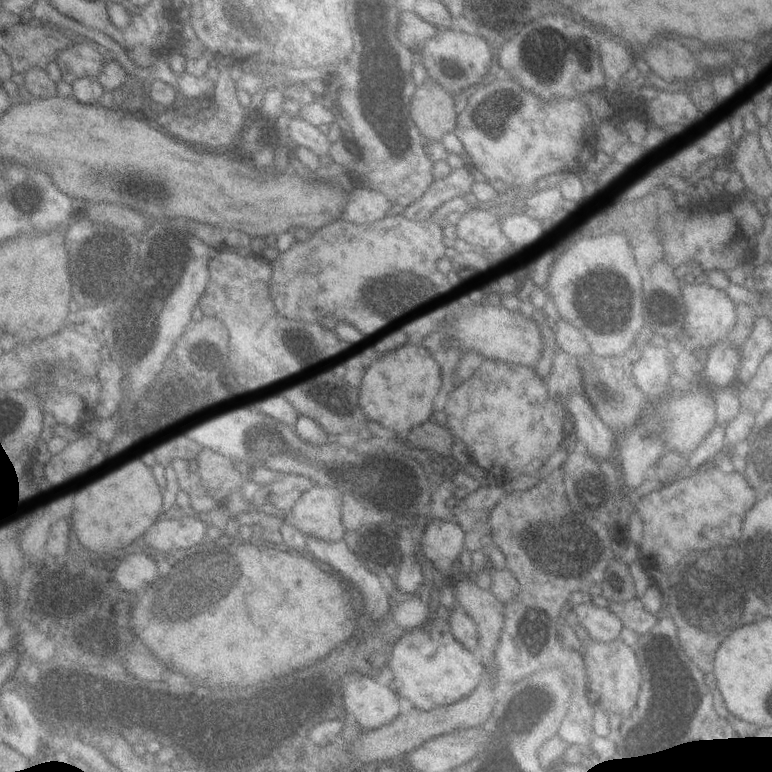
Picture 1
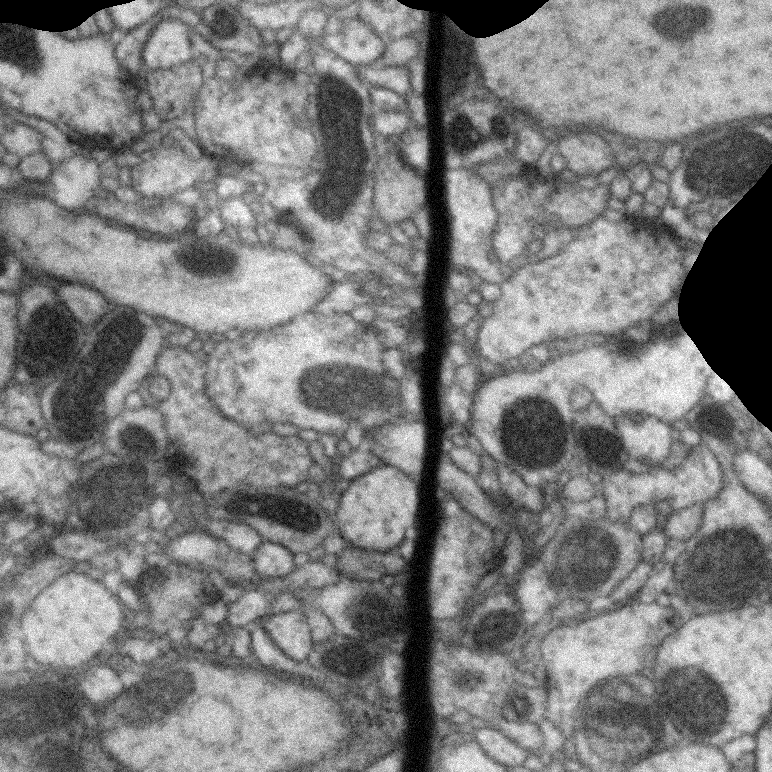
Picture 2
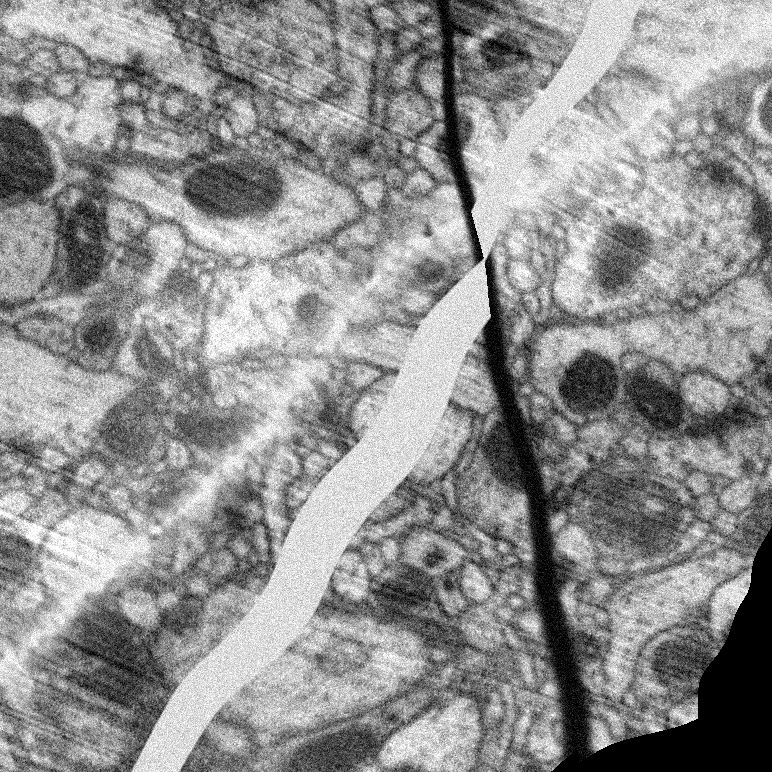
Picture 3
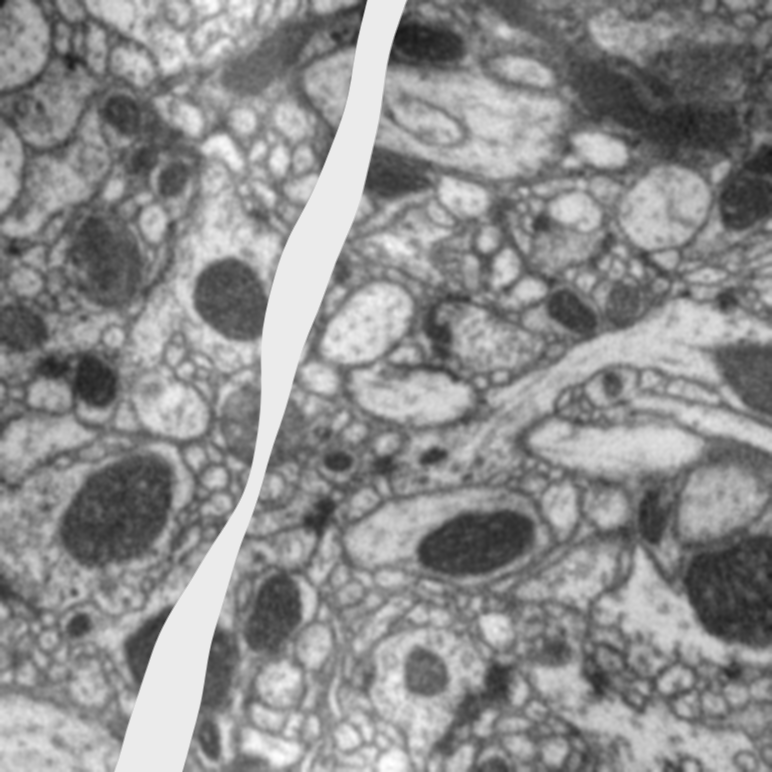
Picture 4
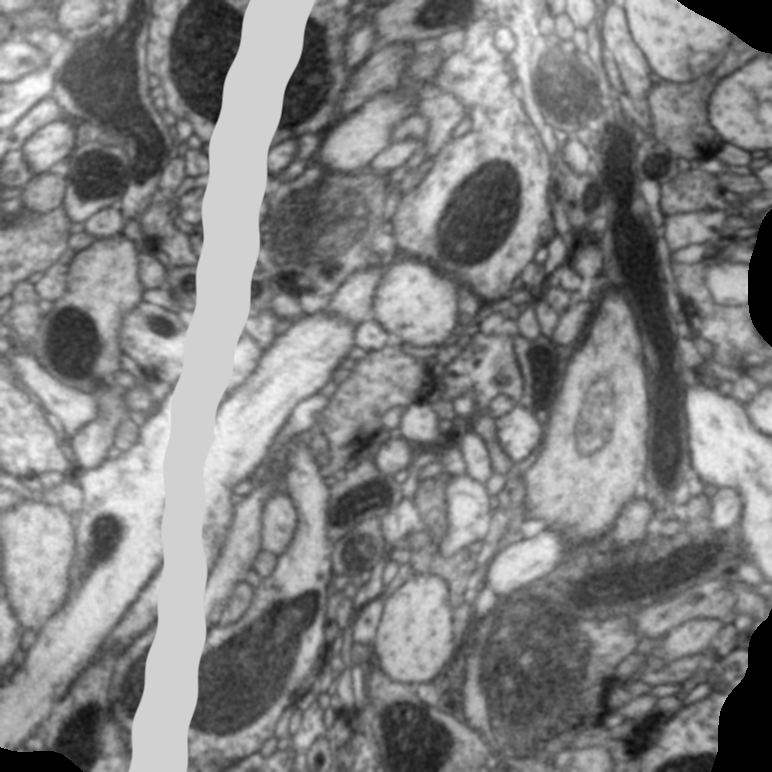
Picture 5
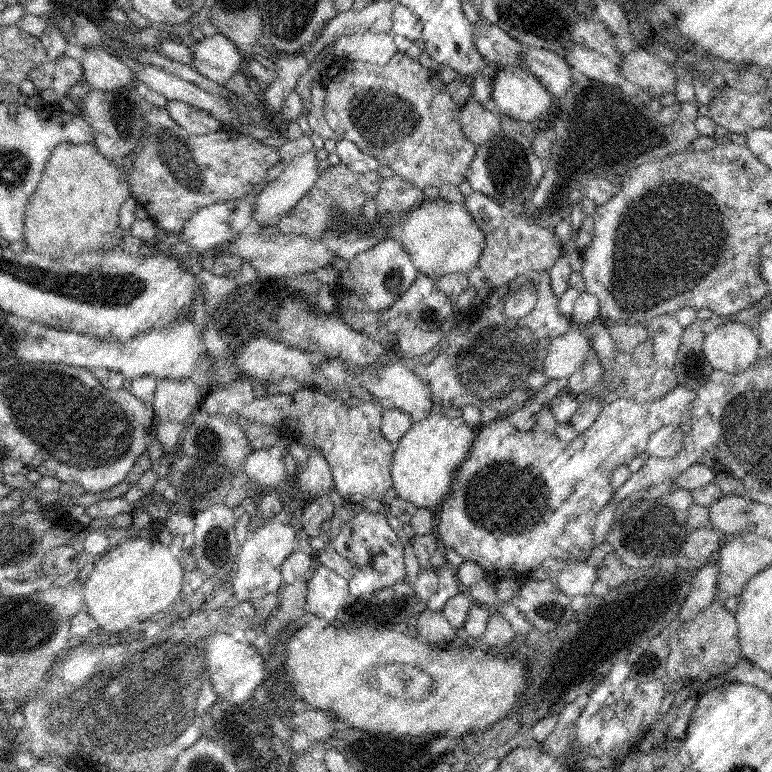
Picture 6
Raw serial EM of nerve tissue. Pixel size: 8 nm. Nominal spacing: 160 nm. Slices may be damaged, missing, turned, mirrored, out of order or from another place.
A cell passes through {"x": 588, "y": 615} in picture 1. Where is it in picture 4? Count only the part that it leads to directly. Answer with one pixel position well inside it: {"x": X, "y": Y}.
{"x": 127, "y": 60}

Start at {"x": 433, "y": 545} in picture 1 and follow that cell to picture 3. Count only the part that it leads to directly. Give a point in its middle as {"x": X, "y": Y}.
{"x": 476, "y": 586}

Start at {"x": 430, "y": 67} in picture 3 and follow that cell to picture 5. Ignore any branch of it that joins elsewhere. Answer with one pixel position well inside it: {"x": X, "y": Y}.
{"x": 48, "y": 146}

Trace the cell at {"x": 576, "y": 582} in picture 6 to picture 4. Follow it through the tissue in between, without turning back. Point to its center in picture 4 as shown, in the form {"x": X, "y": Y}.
{"x": 155, "y": 223}

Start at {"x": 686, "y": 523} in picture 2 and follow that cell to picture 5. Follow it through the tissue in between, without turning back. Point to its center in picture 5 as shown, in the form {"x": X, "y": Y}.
{"x": 581, "y": 6}

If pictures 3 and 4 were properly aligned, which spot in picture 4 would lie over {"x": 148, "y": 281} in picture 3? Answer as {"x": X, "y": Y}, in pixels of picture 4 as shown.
{"x": 596, "y": 447}

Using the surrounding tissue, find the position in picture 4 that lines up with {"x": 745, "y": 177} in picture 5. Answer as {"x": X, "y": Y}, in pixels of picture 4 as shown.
{"x": 91, "y": 21}

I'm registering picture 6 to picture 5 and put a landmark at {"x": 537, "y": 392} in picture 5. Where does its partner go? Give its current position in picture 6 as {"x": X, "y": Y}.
{"x": 369, "y": 608}

